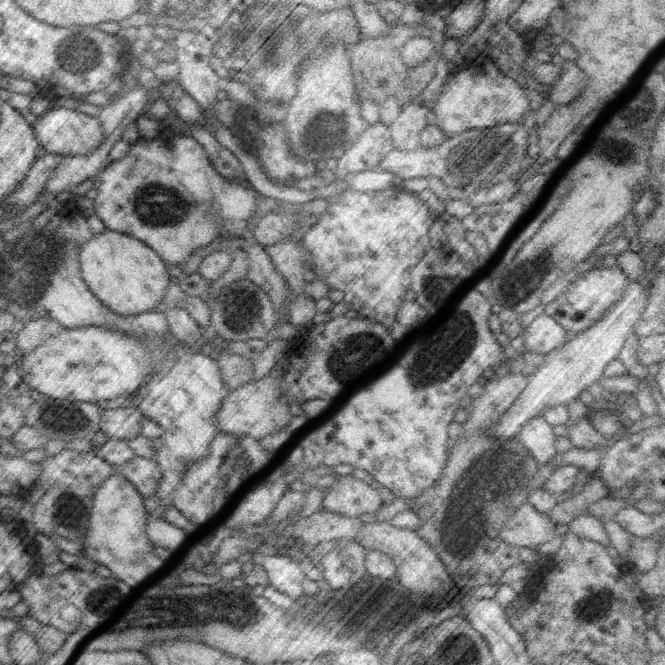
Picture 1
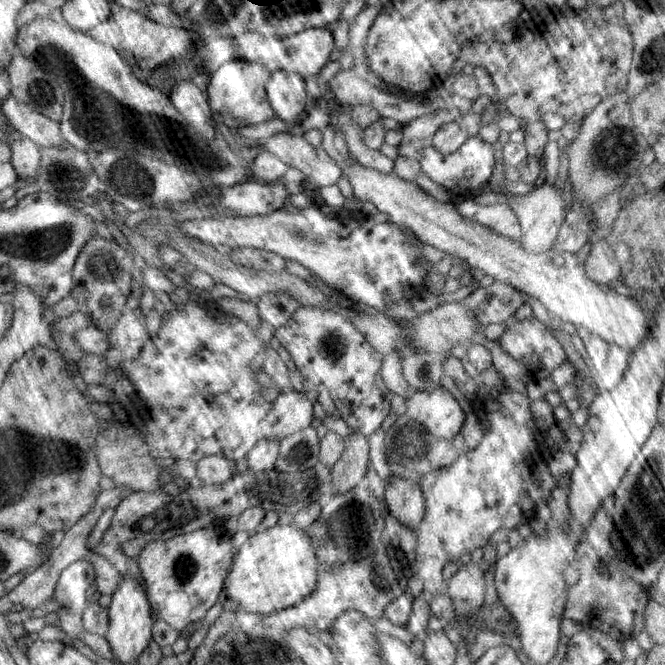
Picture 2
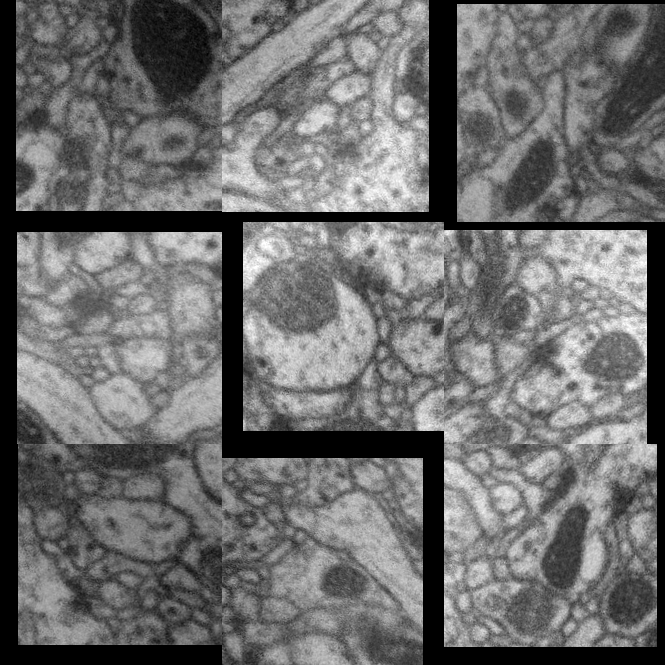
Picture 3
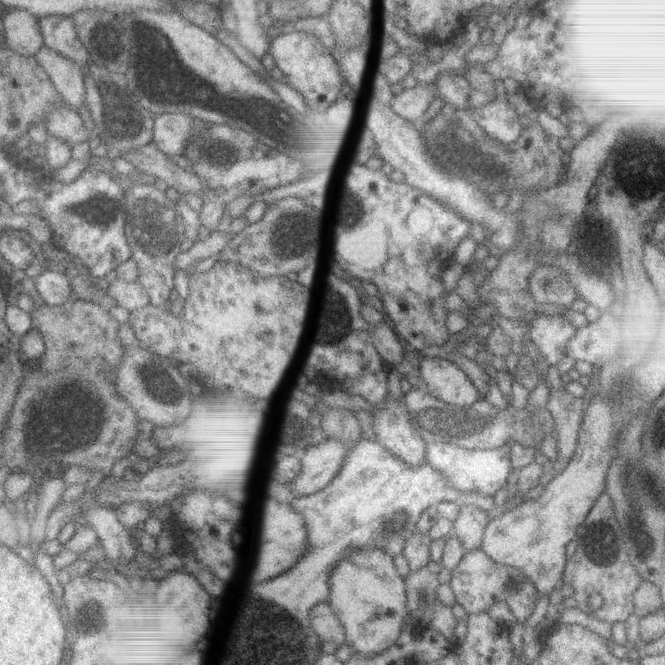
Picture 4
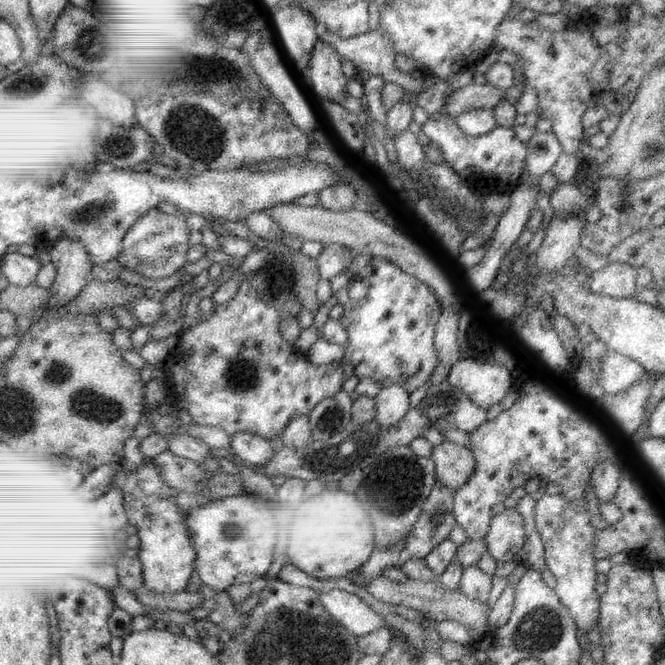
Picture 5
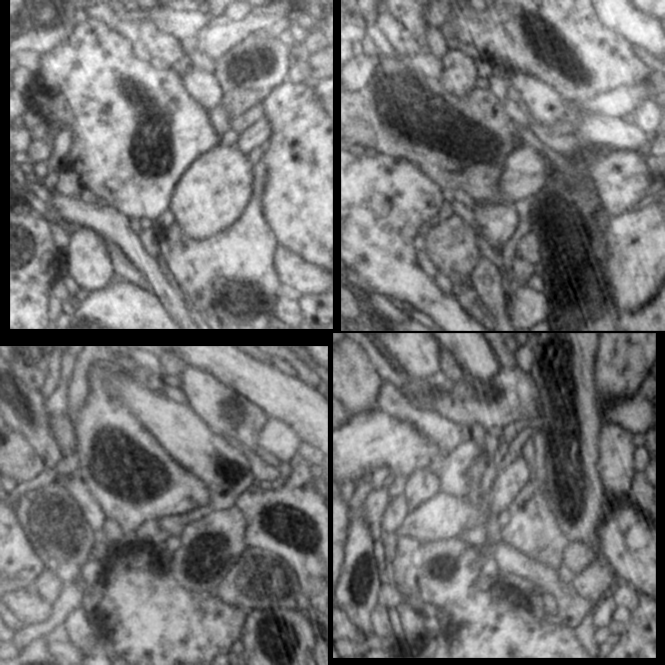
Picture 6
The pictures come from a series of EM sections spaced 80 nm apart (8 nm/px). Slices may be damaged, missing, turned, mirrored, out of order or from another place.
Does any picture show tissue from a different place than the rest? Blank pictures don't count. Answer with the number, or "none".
none

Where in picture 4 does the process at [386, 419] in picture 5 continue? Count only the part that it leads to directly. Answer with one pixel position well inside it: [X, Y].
[320, 461]

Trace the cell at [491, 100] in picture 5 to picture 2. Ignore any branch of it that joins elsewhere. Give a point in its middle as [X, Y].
[423, 128]

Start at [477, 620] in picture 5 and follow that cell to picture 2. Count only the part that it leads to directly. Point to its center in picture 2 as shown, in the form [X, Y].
[397, 656]

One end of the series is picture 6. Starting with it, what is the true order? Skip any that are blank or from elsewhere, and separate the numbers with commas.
6, 1, 4, 3, 2, 5

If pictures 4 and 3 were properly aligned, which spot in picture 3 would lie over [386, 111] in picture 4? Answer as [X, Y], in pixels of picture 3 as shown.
[352, 16]

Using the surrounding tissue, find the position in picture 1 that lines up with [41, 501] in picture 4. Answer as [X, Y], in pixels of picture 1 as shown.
[199, 19]

